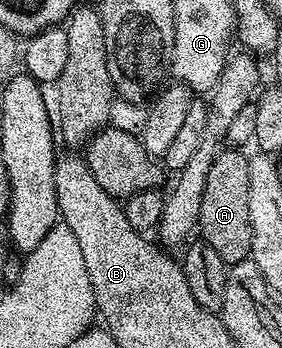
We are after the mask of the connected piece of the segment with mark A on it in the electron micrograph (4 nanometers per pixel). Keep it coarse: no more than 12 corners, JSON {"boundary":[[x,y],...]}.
{"boundary":[[248,160],[208,170],[197,231],[227,266],[250,259]]}

